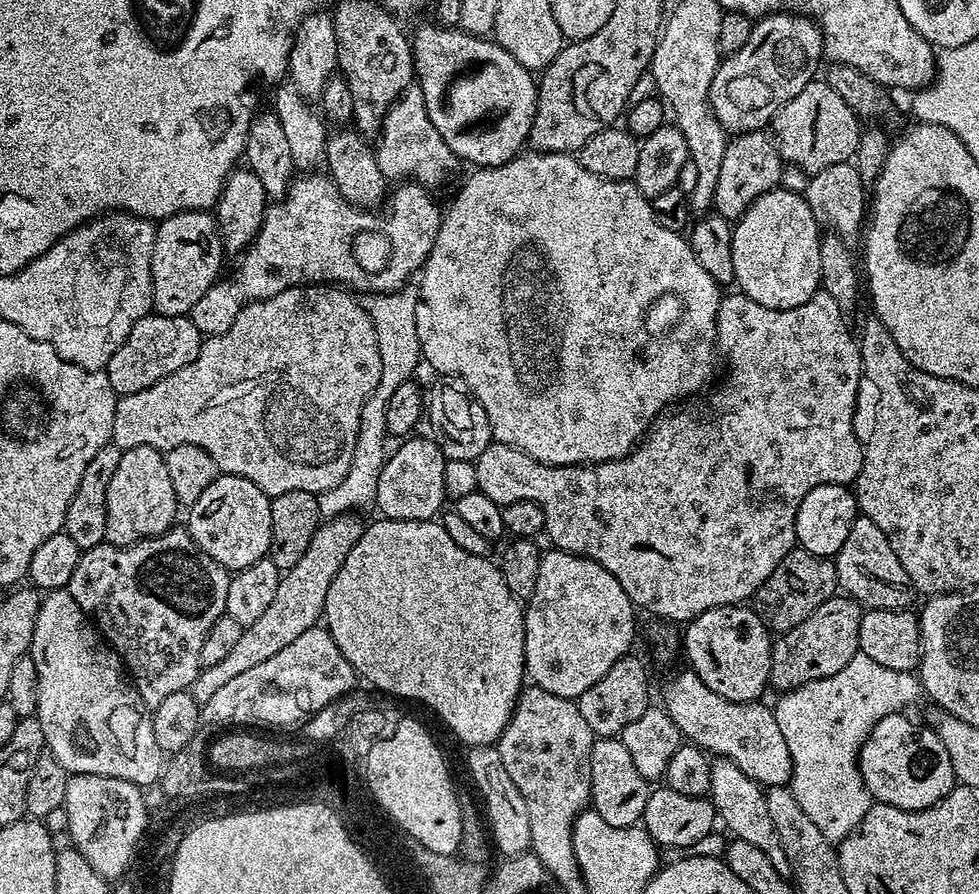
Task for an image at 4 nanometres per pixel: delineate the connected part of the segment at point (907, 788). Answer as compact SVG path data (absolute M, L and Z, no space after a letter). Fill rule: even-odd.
M897 714L882 718L866 738L859 761L864 785L875 803L913 812L939 804L958 781L954 766L950 766L950 754L946 754L946 746L942 746L938 736L923 723L915 724L906 717Z

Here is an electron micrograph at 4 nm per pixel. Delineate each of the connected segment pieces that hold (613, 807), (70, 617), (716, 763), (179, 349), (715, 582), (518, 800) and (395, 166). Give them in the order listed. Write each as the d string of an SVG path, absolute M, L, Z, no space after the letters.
M596 738L592 741L590 750L590 786L592 787L591 807L610 826L615 828L631 828L641 823L648 793L650 791L650 782L638 774L637 767L634 766L630 753L626 746L622 746L619 738Z
M51 589L40 601L29 653L38 672L38 702L35 716L42 726L45 747L64 769L78 773L122 778L141 788L155 785L166 763L155 741L151 709L142 702L129 680L120 656L74 602L67 589Z
M716 758L712 760L708 796L716 807L719 823L725 824L733 832L731 835L735 839L750 842L750 846L758 846L758 850L762 850L762 854L770 858L770 863L774 870L778 870L778 874L791 877L790 862L786 862L786 850L782 850L778 830L774 830L774 818L770 818L770 806L766 806L765 789L758 782L742 774L742 770L734 766L734 762Z
M149 314L134 322L134 330L114 350L114 358L110 358L106 369L110 378L110 386L117 397L138 394L138 390L146 390L146 386L154 386L154 382L162 382L166 374L174 374L174 370L182 370L182 366L190 366L198 358L198 350L202 337L198 326L188 316L158 316Z
M817 290L802 306L794 306L790 310L774 310L766 306L758 306L749 296L735 294L725 295L720 302L720 309L716 315L715 347L724 355L728 363L728 377L724 385L708 400L709 414L704 408L680 408L677 412L665 410L653 420L648 427L643 440L617 460L607 460L601 464L567 464L554 466L553 464L539 464L530 454L521 448L511 448L505 444L493 442L474 462L478 470L478 491L486 494L486 498L494 498L500 505L510 502L529 500L542 510L544 515L544 532L552 539L553 549L569 552L575 556L585 556L598 566L610 570L618 582L626 590L637 609L653 612L661 616L661 621L681 620L687 622L711 608L723 604L740 604L751 601L756 591L774 574L778 562L786 558L796 543L796 515L798 506L802 506L802 498L814 490L814 486L823 484L851 485L862 470L864 450L860 439L856 437L854 418L856 417L856 395L860 389L860 346L855 335L848 333L844 325L844 309L830 294Z
M469 747L467 752L468 768L472 771L472 780L476 783L477 788L475 791L482 801L482 808L486 813L486 827L495 851L497 848L502 854L501 857L504 858L527 853L532 847L530 814L526 810L526 801L522 799L522 794L518 794L518 786L514 786L510 774L506 774L506 766L502 762L499 747Z
M413 82L386 114L384 125L380 127L378 141L374 151L378 166L389 178L407 178L417 184L423 184L429 190L436 190L439 184L448 180L452 167L458 164L456 155L446 146L442 134L434 130L434 122L430 122L430 114L426 110L424 95L419 83Z

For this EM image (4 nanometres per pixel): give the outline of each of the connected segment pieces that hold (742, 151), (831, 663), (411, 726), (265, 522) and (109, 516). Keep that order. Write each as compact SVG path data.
M767 131L741 132L733 135L726 146L726 154L722 157L722 167L718 170L718 187L714 189L712 208L729 222L740 219L740 215L748 209L762 194L781 187L780 175L786 171L776 148L776 141Z
M837 594L822 602L822 606L798 622L798 626L789 632L779 633L772 642L769 685L783 694L806 682L838 674L838 670L842 670L842 666L846 666L846 662L850 662L850 658L860 651L858 632L861 615L862 605L858 601L851 596Z
M404 720L401 724L397 723L388 737L371 747L370 753L363 761L362 769L370 778L370 787L376 788L378 802L383 802L387 812L392 812L392 817L398 819L410 834L414 834L418 842L422 842L422 846L428 846L430 850L440 854L459 853L462 814L458 787L456 788L455 782L452 781L452 772L444 761L443 750L436 745L436 740L428 733L426 725L419 724L416 720Z
M220 474L214 482L210 482L210 486L206 486L206 490L202 490L202 498L187 509L186 527L203 552L210 554L210 558L227 568L229 573L235 574L267 557L271 505L271 499L258 490L254 482L241 476Z
M134 446L123 449L120 453L118 470L114 470L114 474L110 478L110 486L106 489L105 541L109 544L133 544L139 540L148 540L151 536L167 532L177 523L176 511L178 511L178 505L174 494L174 485L170 483L170 474L166 474L164 452L150 446Z

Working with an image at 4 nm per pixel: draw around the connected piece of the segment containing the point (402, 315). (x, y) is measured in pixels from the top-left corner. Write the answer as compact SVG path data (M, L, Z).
M412 286L399 288L396 292L373 292L363 297L364 309L368 312L370 322L374 326L374 334L378 338L378 354L382 360L382 370L378 374L378 384L374 386L370 398L366 398L362 406L358 442L354 446L354 458L350 458L350 470L346 470L346 478L342 478L338 486L319 493L321 517L335 518L352 514L360 510L356 508L364 508L367 504L369 507L375 501L378 474L382 474L382 466L390 455L390 437L386 422L390 397L394 394L394 390L398 390L398 386L402 386L402 382L413 379L412 371L422 364L416 321L419 301L419 291Z

